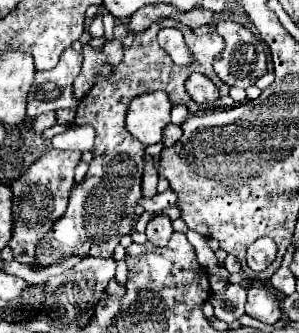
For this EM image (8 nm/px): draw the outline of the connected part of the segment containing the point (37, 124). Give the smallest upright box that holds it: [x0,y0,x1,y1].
[32,112,56,132]

